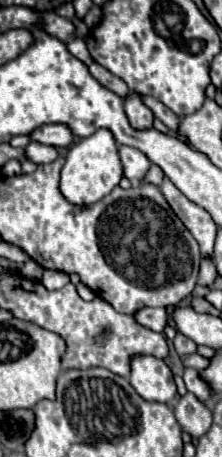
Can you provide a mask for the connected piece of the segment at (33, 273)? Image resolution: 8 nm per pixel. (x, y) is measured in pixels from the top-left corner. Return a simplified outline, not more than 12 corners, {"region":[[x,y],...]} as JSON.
{"region":[[28,260],[20,274],[28,280],[40,282],[42,280],[42,268]]}

